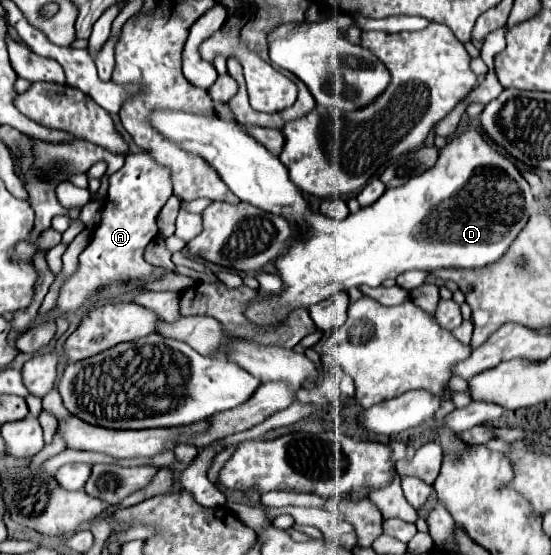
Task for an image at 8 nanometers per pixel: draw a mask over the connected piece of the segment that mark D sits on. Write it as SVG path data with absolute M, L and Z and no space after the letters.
M175 110L153 112L151 124L183 150L193 152L201 156L207 164L211 164L217 170L219 178L241 202L249 202L265 212L283 216L287 222L293 224L295 230L301 230L291 238L291 244L273 260L275 272L283 280L283 292L259 292L259 296L247 304L245 314L249 322L261 328L277 326L295 308L308 310L311 304L317 304L335 292L347 293L349 288L359 288L362 285L379 286L383 280L397 278L407 270L433 272L437 268L487 266L507 252L509 244L527 224L533 206L533 194L527 180L521 176L515 164L503 154L499 154L495 146L487 142L485 134L473 124L469 124L461 134L453 136L453 140L441 150L439 160L433 168L411 178L399 188L389 188L375 204L365 206L357 214L349 214L345 220L339 222L319 212L311 212L309 202L303 198L303 192L291 182L287 168L279 162L279 158L271 156L265 146L245 134L239 124L227 122L221 116L205 118Z

